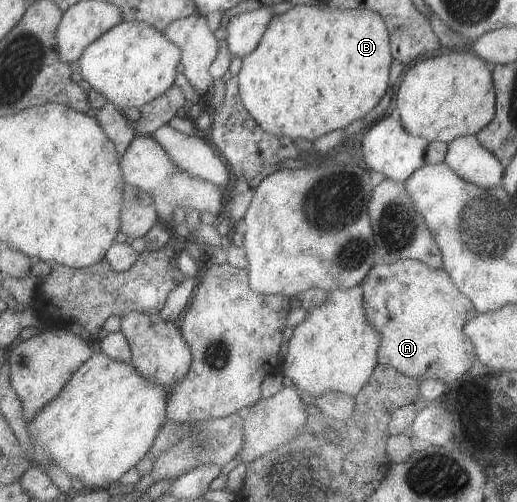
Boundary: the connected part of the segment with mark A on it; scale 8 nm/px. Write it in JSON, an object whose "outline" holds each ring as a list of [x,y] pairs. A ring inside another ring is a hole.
{"outline":[[[403,259],[386,265],[377,260],[375,266],[362,282],[366,318],[380,334],[378,362],[392,366],[398,373],[411,377],[420,383],[431,380],[453,382],[465,374],[477,360],[476,350],[465,334],[464,326],[479,312],[443,269],[434,269],[415,259]]]}

